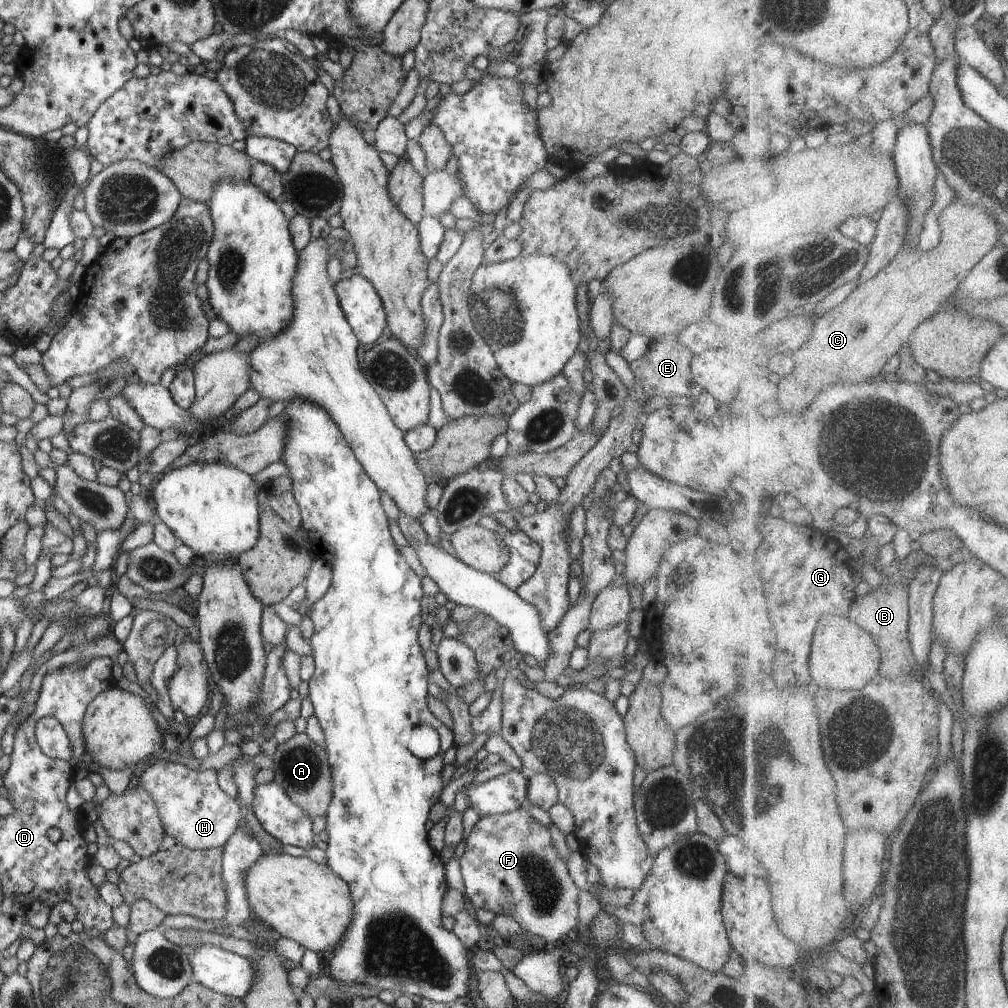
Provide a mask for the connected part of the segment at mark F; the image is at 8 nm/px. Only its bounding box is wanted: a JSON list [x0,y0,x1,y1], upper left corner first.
[459,807,579,945]

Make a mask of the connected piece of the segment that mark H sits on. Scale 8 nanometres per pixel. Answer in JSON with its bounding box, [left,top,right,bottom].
[139,759,241,850]

